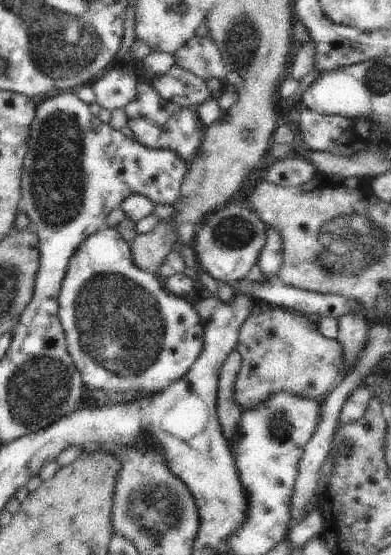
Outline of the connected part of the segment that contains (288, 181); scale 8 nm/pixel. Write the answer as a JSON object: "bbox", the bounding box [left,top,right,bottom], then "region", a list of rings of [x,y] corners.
{"bbox":[266,156,316,187],"region":[[[289,156],[285,159],[278,159],[269,170],[266,180],[278,186],[293,187],[308,182],[315,176],[316,168],[302,158]]]}

